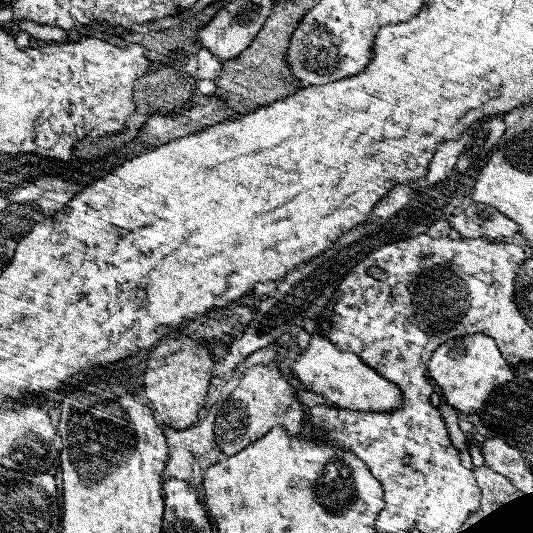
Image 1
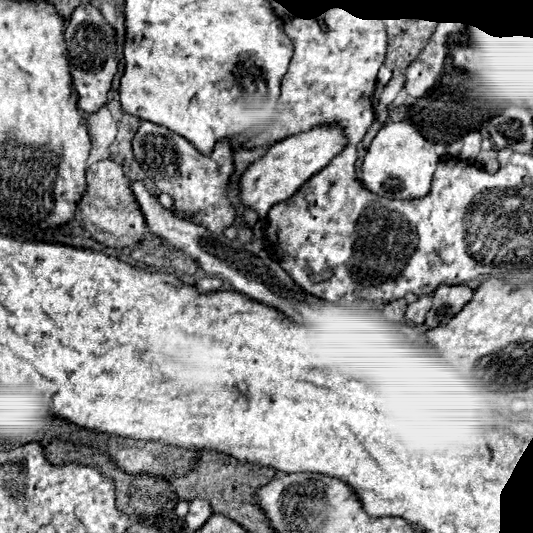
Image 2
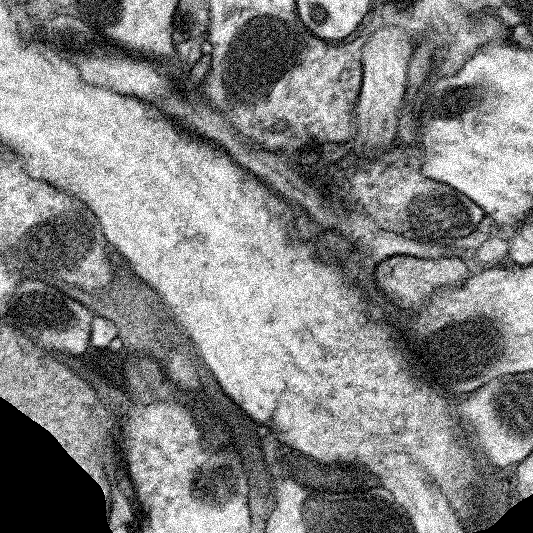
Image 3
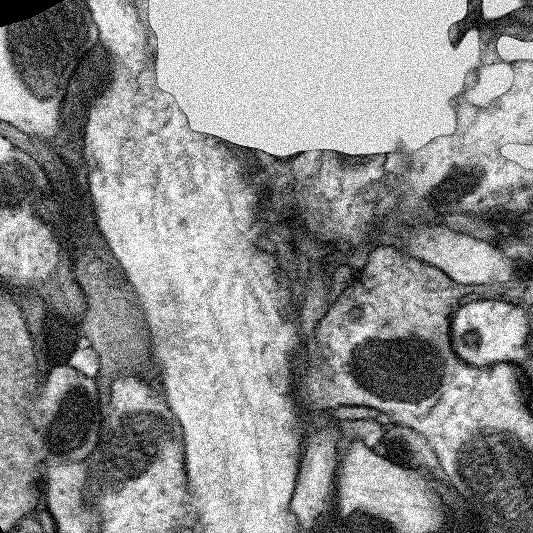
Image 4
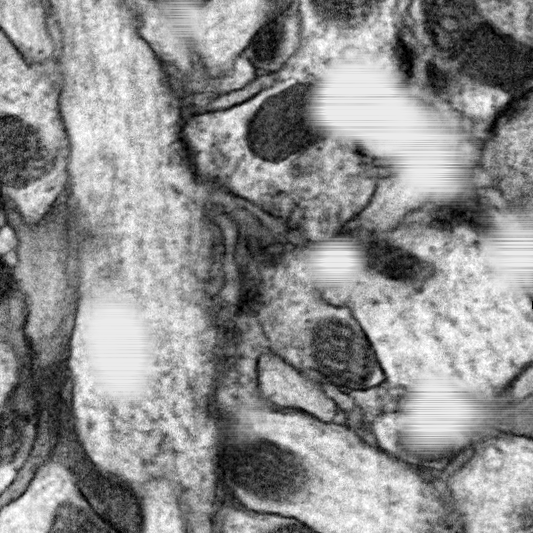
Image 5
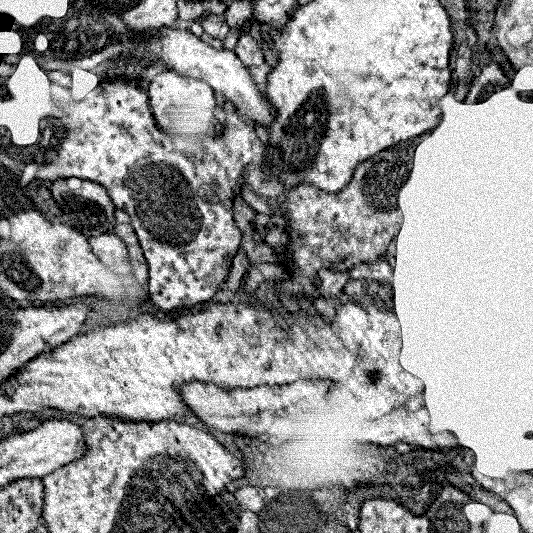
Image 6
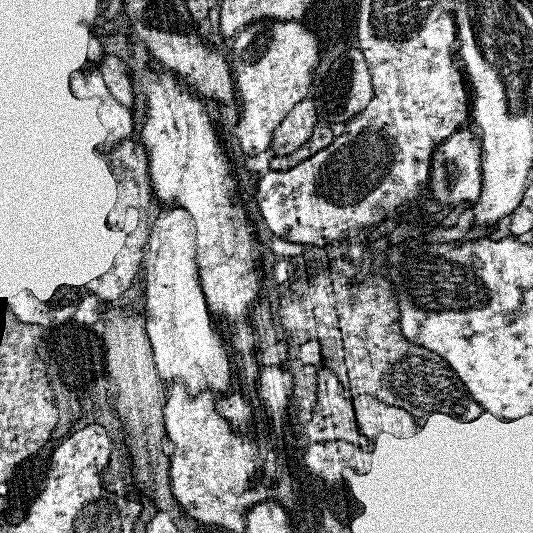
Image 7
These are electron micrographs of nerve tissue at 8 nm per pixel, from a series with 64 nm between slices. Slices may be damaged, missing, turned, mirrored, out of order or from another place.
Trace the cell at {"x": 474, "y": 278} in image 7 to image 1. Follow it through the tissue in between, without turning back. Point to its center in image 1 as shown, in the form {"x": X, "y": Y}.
{"x": 294, "y": 520}

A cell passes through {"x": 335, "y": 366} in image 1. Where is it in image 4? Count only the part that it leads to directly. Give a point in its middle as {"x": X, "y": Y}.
{"x": 468, "y": 261}

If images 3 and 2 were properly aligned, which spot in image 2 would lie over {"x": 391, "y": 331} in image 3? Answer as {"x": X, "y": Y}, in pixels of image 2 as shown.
{"x": 76, "y": 253}

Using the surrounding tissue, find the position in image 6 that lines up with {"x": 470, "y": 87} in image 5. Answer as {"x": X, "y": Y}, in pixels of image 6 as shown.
{"x": 148, "y": 18}

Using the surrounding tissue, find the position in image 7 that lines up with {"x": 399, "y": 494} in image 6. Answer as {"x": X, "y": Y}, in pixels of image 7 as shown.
{"x": 122, "y": 457}

